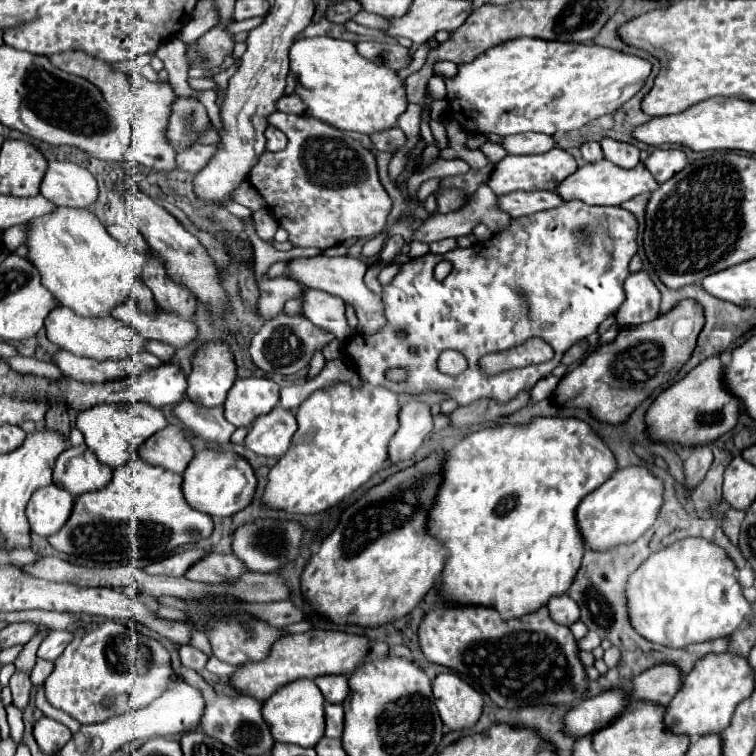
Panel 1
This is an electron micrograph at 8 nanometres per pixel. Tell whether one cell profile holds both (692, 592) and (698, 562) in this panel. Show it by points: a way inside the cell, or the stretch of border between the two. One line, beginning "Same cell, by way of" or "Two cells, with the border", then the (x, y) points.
Same cell, by way of (694, 577)

